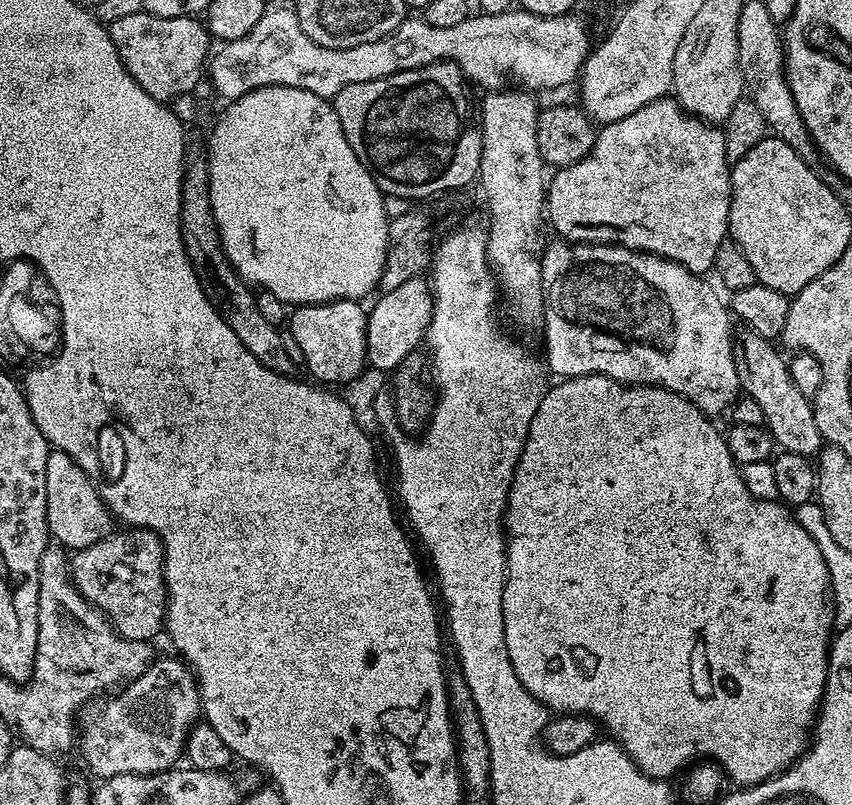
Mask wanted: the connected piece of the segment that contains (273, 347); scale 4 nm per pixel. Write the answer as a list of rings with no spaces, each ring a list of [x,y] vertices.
[[[192,139],[185,143],[184,173],[180,185],[182,186],[182,198],[179,201],[182,242],[210,306],[218,310],[226,326],[230,326],[230,330],[238,334],[238,342],[242,342],[242,346],[246,346],[246,350],[250,350],[250,354],[254,354],[254,358],[258,358],[262,366],[274,370],[279,376],[295,377],[297,361],[286,340],[284,345],[284,340],[280,337],[281,329],[265,321],[261,311],[258,310],[253,289],[240,279],[240,275],[232,269],[232,263],[224,256],[224,248],[220,245],[220,232],[216,229],[216,219],[210,206],[210,174],[203,143],[200,145],[198,141]]]

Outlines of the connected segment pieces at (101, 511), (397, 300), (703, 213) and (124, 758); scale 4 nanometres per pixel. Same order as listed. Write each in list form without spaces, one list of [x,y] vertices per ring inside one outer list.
[[[55,450],[49,451],[46,458],[46,522],[51,539],[68,550],[94,546],[114,531],[112,512],[96,493],[90,477],[76,465],[74,458]]]
[[[418,275],[402,282],[402,286],[377,297],[376,305],[368,312],[367,367],[392,374],[407,361],[404,359],[425,339],[428,324],[432,321],[432,290],[429,281],[423,275]]]
[[[663,98],[650,101],[641,109],[634,110],[628,117],[620,121],[605,123],[599,129],[596,137],[596,145],[592,151],[576,164],[571,164],[559,169],[556,177],[549,179],[546,184],[546,220],[552,223],[557,237],[578,244],[599,244],[601,246],[618,244],[621,248],[632,248],[635,252],[650,252],[653,256],[661,256],[667,260],[673,260],[681,264],[686,270],[697,274],[708,274],[713,271],[718,254],[718,246],[729,235],[728,215],[730,214],[730,202],[732,201],[732,177],[730,175],[730,163],[724,145],[724,134],[719,127],[705,122],[680,107],[672,98]]]
[[[179,658],[173,660],[153,659],[145,672],[136,679],[129,679],[100,709],[96,716],[82,724],[78,736],[78,748],[84,751],[84,760],[96,778],[107,778],[118,774],[150,776],[164,774],[181,759],[185,751],[185,740],[193,725],[201,719],[200,690],[192,669]]]

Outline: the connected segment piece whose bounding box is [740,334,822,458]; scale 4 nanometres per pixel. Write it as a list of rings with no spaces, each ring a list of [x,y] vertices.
[[[755,334],[746,336],[740,368],[740,387],[743,395],[754,398],[754,402],[762,406],[764,428],[780,443],[779,447],[783,451],[815,457],[822,447],[822,437],[813,401],[804,396],[798,386],[794,386],[794,378],[790,378],[788,360],[780,357],[773,341],[764,340]]]

